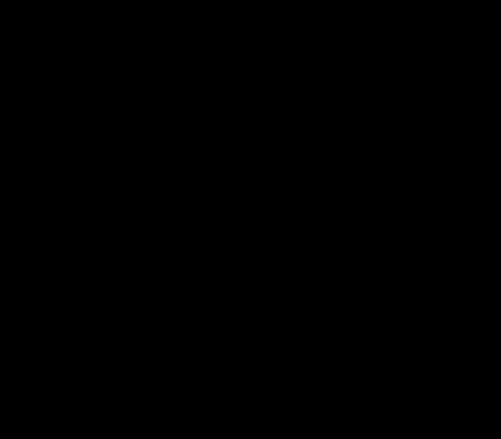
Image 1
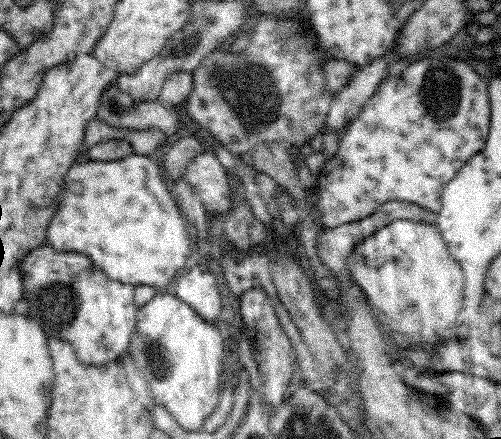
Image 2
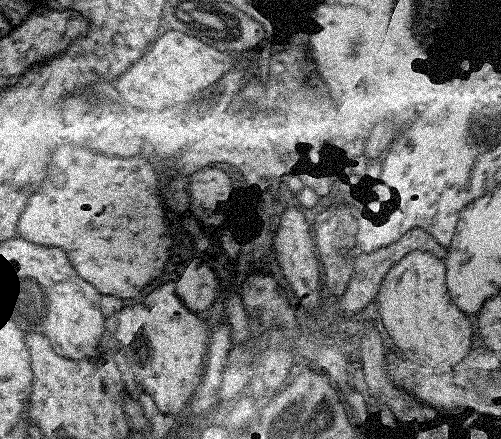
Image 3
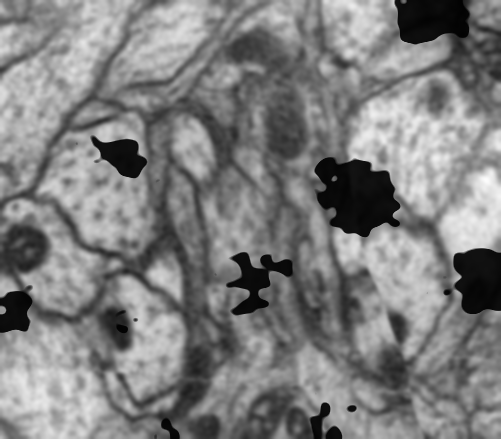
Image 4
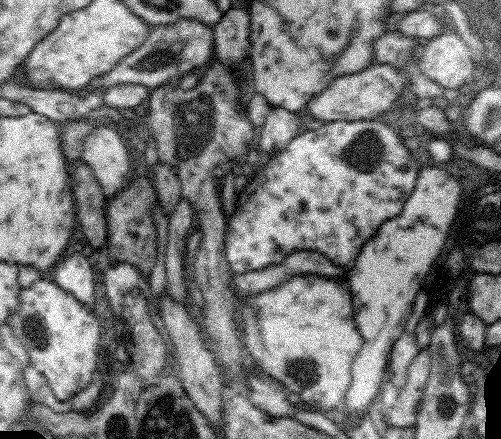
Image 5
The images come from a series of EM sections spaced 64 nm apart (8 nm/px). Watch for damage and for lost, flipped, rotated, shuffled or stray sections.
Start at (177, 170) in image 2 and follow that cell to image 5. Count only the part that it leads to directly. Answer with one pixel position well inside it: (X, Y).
(75, 134)

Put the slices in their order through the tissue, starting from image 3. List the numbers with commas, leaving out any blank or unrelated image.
3, 2, 5, 4

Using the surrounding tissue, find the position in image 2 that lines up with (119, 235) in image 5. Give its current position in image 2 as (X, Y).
(234, 238)

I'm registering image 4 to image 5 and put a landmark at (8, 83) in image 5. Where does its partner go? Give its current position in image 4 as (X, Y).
(101, 82)

